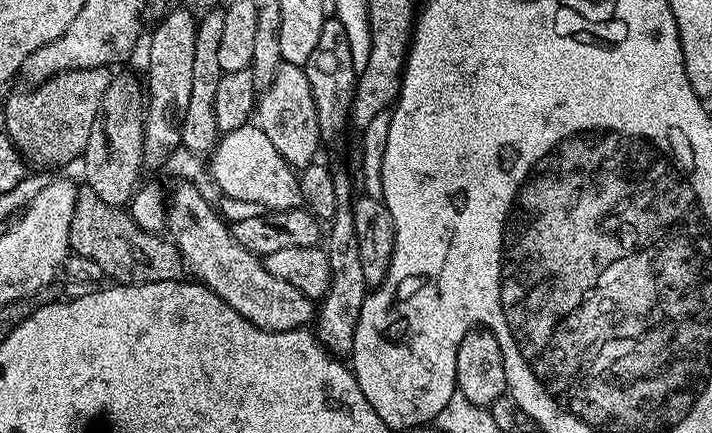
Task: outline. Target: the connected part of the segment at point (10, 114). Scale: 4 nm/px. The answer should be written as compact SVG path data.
M84 69L60 72L34 86L34 90L28 92L14 92L4 104L4 120L12 124L10 135L12 141L21 152L21 155L40 166L62 166L83 155L90 138L90 129L94 124L94 118L98 114L98 96L94 90L94 84L98 76L95 69Z

